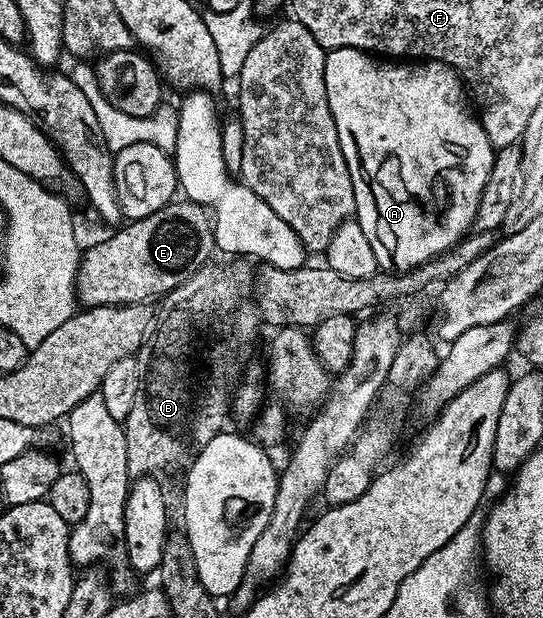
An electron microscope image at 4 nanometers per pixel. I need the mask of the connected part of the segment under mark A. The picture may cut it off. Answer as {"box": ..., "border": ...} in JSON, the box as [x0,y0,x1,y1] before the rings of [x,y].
{"box":[325,48,496,274],"border":[[[332,48],[325,56],[325,90],[328,91],[329,108],[336,122],[341,154],[345,154],[345,162],[349,166],[349,174],[353,182],[354,219],[359,221],[361,230],[365,230],[365,238],[369,238],[369,246],[373,246],[373,254],[377,254],[380,269],[390,270],[396,274],[408,272],[425,262],[447,255],[475,227],[477,206],[481,202],[485,182],[493,170],[496,154],[496,149],[491,146],[482,128],[480,117],[474,111],[467,112],[469,92],[462,76],[440,60],[388,62],[386,59],[376,58],[372,53],[364,52],[361,48]]]}

